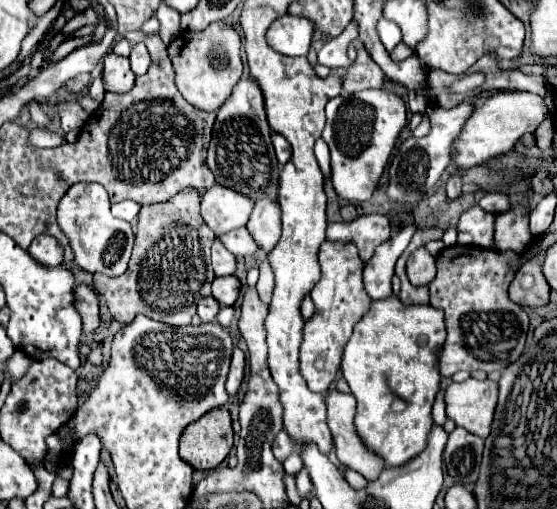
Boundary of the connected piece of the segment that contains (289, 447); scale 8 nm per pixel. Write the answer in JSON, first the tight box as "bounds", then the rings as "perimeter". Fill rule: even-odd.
{"bounds":[273,430,293,462],"perimeter":[[[281,430],[277,434],[277,438],[273,440],[273,456],[283,462],[291,452],[293,452],[293,440],[289,438],[289,434],[285,430]]]}

